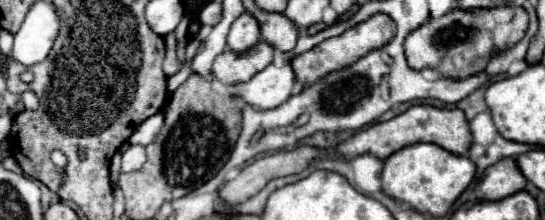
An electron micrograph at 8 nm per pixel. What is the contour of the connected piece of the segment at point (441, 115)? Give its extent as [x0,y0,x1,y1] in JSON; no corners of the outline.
[338,106,472,160]

